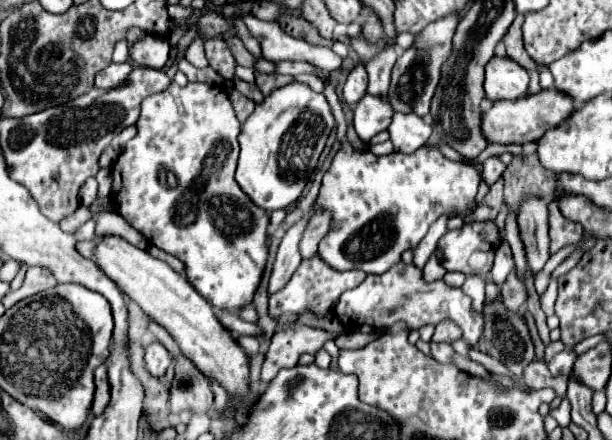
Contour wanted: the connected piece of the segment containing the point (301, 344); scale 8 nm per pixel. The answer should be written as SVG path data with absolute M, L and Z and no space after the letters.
M296 323L290 329L278 327L262 365L262 381L270 383L280 369L294 367L302 353L316 355L320 351L320 341L316 333L318 331L314 327L302 323Z

